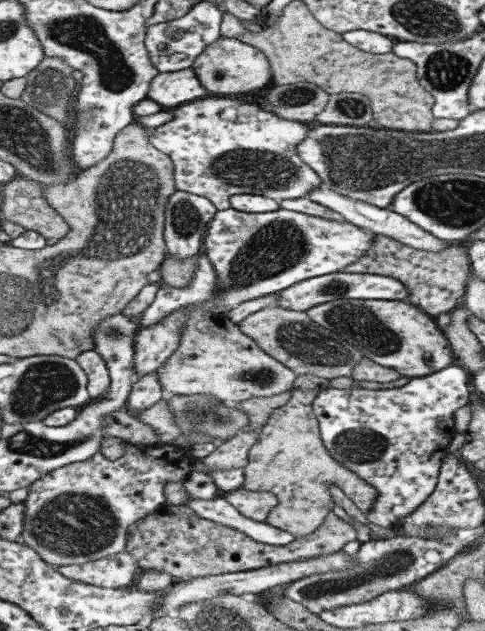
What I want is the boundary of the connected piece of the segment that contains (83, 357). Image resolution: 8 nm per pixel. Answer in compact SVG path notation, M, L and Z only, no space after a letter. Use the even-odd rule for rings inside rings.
M92 349L81 352L75 359L87 376L89 401L101 398L111 385L109 370L102 356Z

